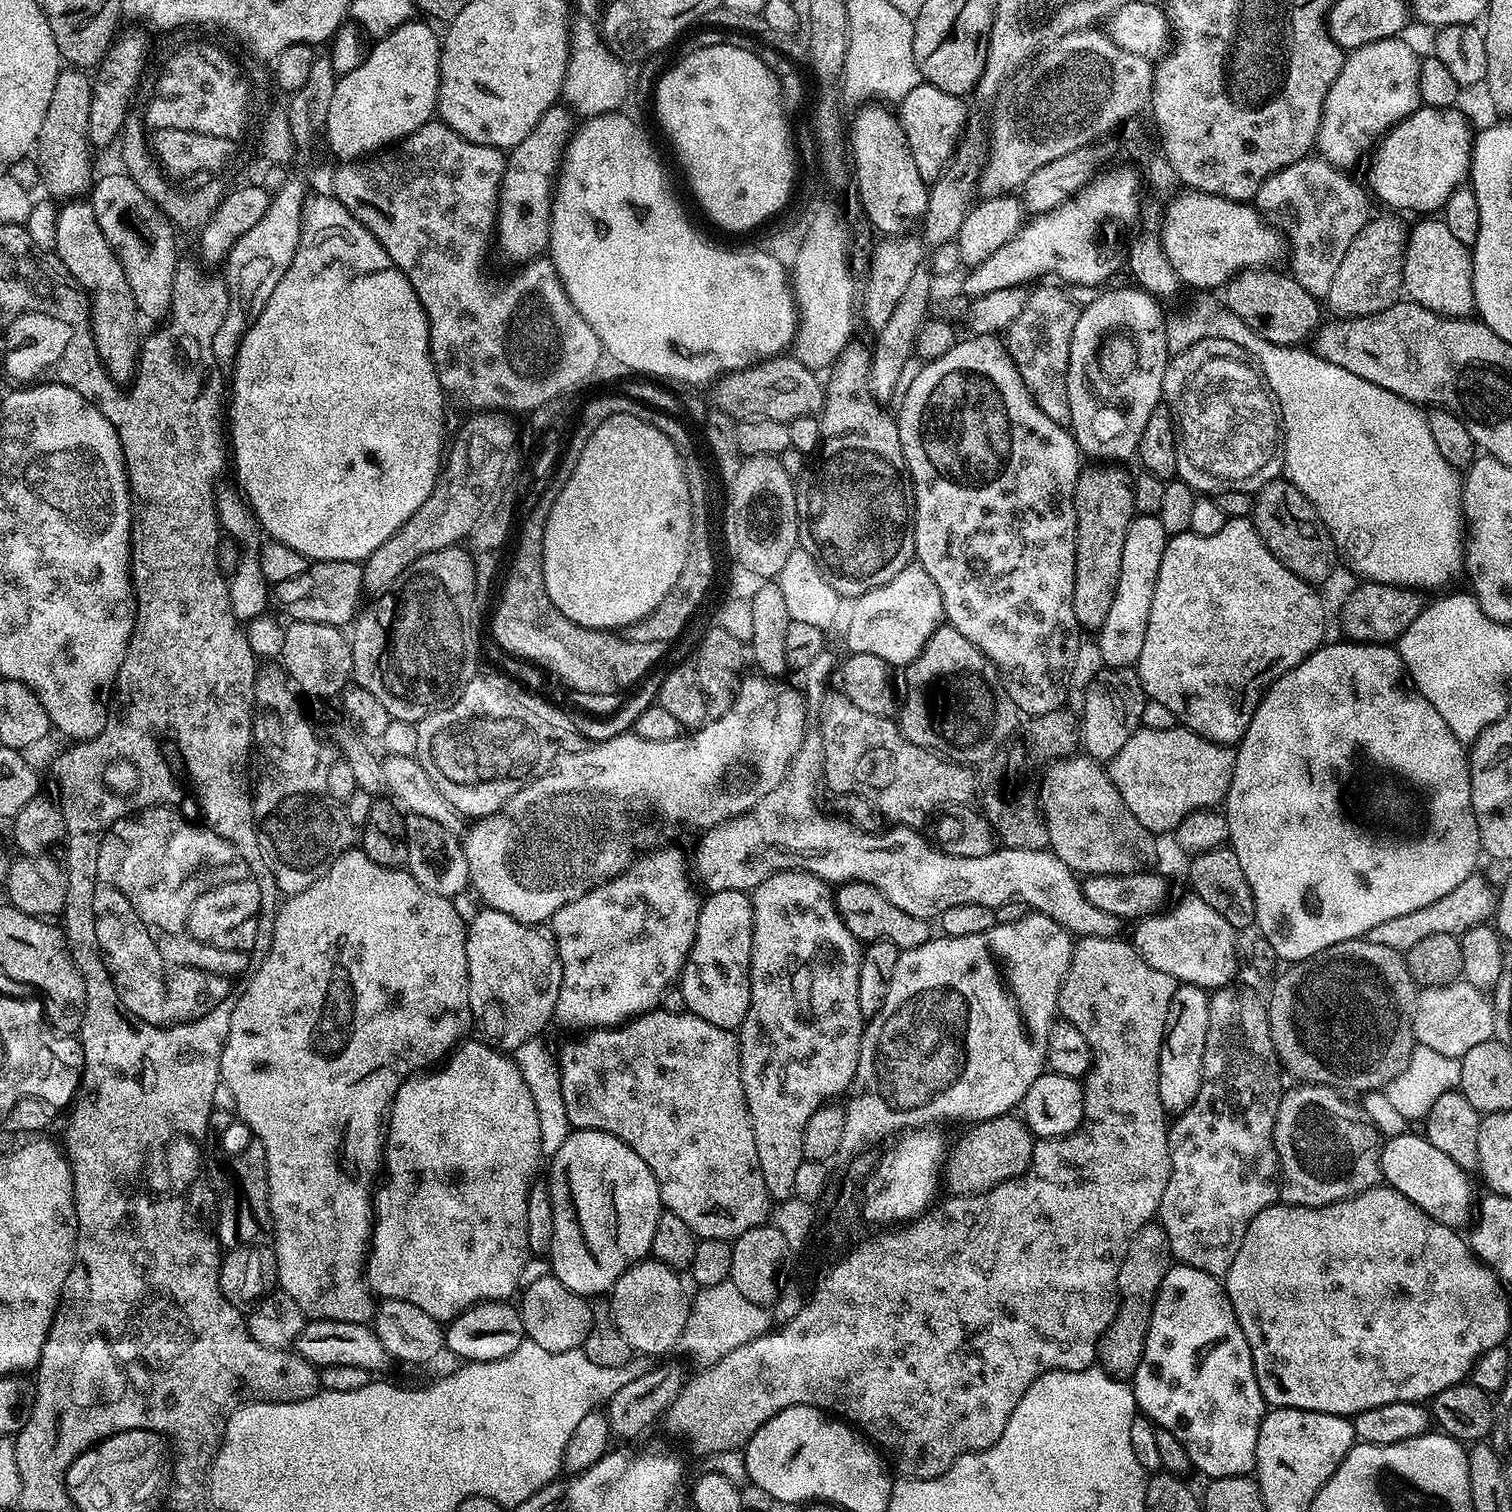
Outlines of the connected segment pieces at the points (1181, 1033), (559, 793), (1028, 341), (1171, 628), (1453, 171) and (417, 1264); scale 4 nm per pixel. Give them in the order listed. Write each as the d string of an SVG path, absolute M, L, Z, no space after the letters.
M1180 984L1166 1014L1168 1031L1160 1047L1158 1094L1165 1113L1179 1114L1194 1102L1202 1082L1202 1054L1206 1050L1206 1026L1210 1022L1209 993L1193 984Z
M763 674L755 675L741 679L740 690L736 693L734 706L725 716L717 720L709 719L707 723L695 729L691 734L670 742L646 742L638 735L625 734L610 738L601 744L589 743L581 752L561 752L546 774L542 774L538 779L527 784L525 788L518 790L518 794L510 797L494 814L479 817L473 823L476 825L469 830L468 837L463 837L462 845L469 867L471 887L476 887L477 894L485 900L483 903L487 907L493 908L494 911L508 914L510 918L516 919L520 923L543 925L545 922L551 921L552 915L558 910L562 910L562 906L582 898L582 894L594 890L607 880L613 880L614 877L630 867L637 855L636 844L640 844L652 836L651 830L644 825L647 820L665 820L668 824L680 823L685 824L688 828L707 830L726 822L732 816L740 816L744 812L749 812L759 800L766 798L766 794L770 794L770 790L774 790L774 786L778 786L778 782L782 782L782 778L788 772L788 767L792 764L792 759L799 753L802 746L804 724L807 722L807 710L805 697L799 687L791 688L790 685L783 684L785 681L780 678L769 678Z
M1052 284L1045 288L1033 287L1028 292L1028 301L1026 306L1022 306L1022 314L1018 314L1018 318L1014 318L1012 325L1006 329L1006 343L1008 353L1012 355L1026 386L1032 391L1036 404L1054 422L1068 426L1072 419L1070 398L1066 394L1066 378L1070 342L1074 338L1074 326L1080 317L1080 308L1063 287Z
M1231 517L1224 523L1222 530L1218 530L1218 534L1199 536L1189 530L1171 537L1162 554L1162 566L1158 566L1158 582L1154 586L1154 602L1150 602L1150 622L1146 626L1146 642L1142 642L1142 654L1134 665L1136 674L1140 677L1140 684L1144 688L1145 697L1154 702L1162 702L1162 706L1168 707L1170 714L1174 714L1183 727L1205 736L1213 744L1235 745L1250 726L1250 718L1254 718L1254 710L1259 706L1260 699L1268 691L1268 687L1325 643L1324 604L1316 592L1319 591L1313 585L1298 578L1298 574L1286 570L1286 566L1282 566L1282 562L1278 562L1278 558L1270 554L1266 542L1262 542L1258 530L1254 530L1251 519Z
M1421 106L1390 129L1379 141L1374 152L1376 158L1368 172L1366 184L1371 195L1389 204L1392 210L1405 208L1408 212L1424 212L1420 214L1439 213L1450 194L1462 187L1470 176L1474 131L1460 111L1459 107Z
M465 1039L447 1057L446 1063L439 1070L432 1070L427 1074L416 1074L405 1080L403 1086L398 1090L396 1097L392 1099L392 1107L386 1121L386 1176L388 1172L388 1181L385 1182L384 1189L382 1189L382 1184L382 1187L374 1196L374 1227L370 1241L370 1251L366 1261L366 1279L368 1286L377 1297L383 1298L384 1300L405 1300L414 1306L418 1306L418 1310L426 1310L426 1314L430 1314L430 1318L441 1322L451 1322L455 1316L461 1316L467 1308L473 1308L476 1304L507 1301L509 1299L508 1295L511 1292L515 1293L517 1291L516 1283L518 1282L518 1274L522 1274L522 1266L526 1266L526 1262L530 1258L528 1239L526 1238L526 1230L528 1229L528 1223L526 1222L526 1202L528 1201L528 1195L530 1194L532 1185L537 1179L536 1171L539 1170L540 1163L542 1163L542 1157L540 1155L540 1131L538 1130L538 1110L534 1106L534 1098L530 1098L530 1090L522 1078L520 1068L516 1065L515 1059L509 1058L503 1051L497 1050L488 1042L481 1042L482 1044L479 1044L478 1041L472 1039Z

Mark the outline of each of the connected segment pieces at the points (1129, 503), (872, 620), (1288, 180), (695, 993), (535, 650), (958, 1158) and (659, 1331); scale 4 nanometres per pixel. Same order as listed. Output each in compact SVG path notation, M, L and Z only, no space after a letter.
M1096 462L1093 468L1085 467L1080 473L1076 489L1074 490L1074 510L1076 511L1076 561L1074 562L1074 618L1078 618L1081 629L1099 630L1102 622L1106 622L1106 614L1110 614L1110 605L1114 603L1114 590L1118 590L1118 574L1122 574L1122 546L1126 543L1126 530L1130 526L1133 516L1137 515L1134 506L1133 473L1128 473L1127 467L1116 462Z
M918 562L904 567L902 574L894 574L886 586L878 586L866 594L855 597L851 601L852 613L848 616L848 649L849 653L874 654L882 658L890 666L907 666L918 658L918 654L926 646L926 642L945 623L942 594L938 586L934 586L934 578L926 574L926 570Z
M1305 158L1286 166L1274 173L1266 180L1258 190L1254 204L1261 217L1281 237L1288 239L1288 248L1292 251L1292 268L1290 275L1312 296L1326 298L1330 294L1330 286L1333 285L1334 274L1350 249L1350 244L1355 242L1356 235L1367 226L1370 213L1368 213L1369 193L1363 183L1355 184L1348 177L1347 171L1341 170L1335 164L1329 164L1323 158Z
M722 890L721 892L712 892L703 897L700 913L698 914L698 926L696 927L696 937L694 946L688 955L688 961L684 964L684 970L680 974L678 987L686 998L688 1011L693 1012L698 1018L710 1022L710 1026L719 1028L739 1029L740 1024L746 1018L746 1010L750 1010L750 954L752 953L752 897L748 892L739 892L738 890Z
M537 507L523 529L515 568L496 618L495 634L499 641L508 645L508 654L513 657L521 656L524 660L533 660L534 663L549 668L576 692L585 692L588 696L612 696L615 692L624 691L627 693L653 671L651 666L618 662L616 640L603 635L602 628L587 628L576 624L572 617L564 613L563 608L548 604L548 597L544 596L546 578L540 576L540 551L546 518L550 518L548 508Z
M1016 1114L995 1116L989 1120L982 1120L971 1125L972 1128L956 1145L951 1145L946 1159L942 1164L942 1184L949 1188L952 1196L977 1196L988 1192L994 1186L1006 1182L1015 1176L1027 1172L1032 1161L1032 1146L1034 1137L1028 1130L1028 1125Z
M651 1258L639 1260L618 1278L610 1293L612 1321L630 1342L633 1353L644 1356L664 1356L684 1339L690 1311L690 1292L684 1289L681 1273Z

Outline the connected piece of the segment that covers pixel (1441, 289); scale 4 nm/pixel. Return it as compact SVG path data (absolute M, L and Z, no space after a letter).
M1424 218L1421 224L1411 225L1407 233L1407 244L1404 256L1403 291L1407 299L1414 304L1420 304L1426 310L1437 312L1440 316L1455 316L1468 318L1476 312L1476 299L1474 298L1474 278L1472 277L1472 254L1469 245L1458 242L1450 229L1446 227L1443 219Z

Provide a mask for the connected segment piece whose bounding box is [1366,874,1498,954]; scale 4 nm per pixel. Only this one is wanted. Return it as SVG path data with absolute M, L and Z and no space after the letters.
M1473 874L1462 882L1462 886L1454 886L1450 894L1438 898L1438 902L1430 902L1422 910L1413 910L1410 914L1401 914L1399 918L1390 918L1387 922L1381 922L1374 926L1366 937L1370 942L1378 942L1378 946L1390 946L1390 950L1398 950L1408 953L1410 946L1422 942L1422 938L1430 938L1430 934L1450 934L1451 936L1463 936L1466 930L1470 930L1475 924L1483 924L1493 919L1496 911L1497 893L1480 877Z

